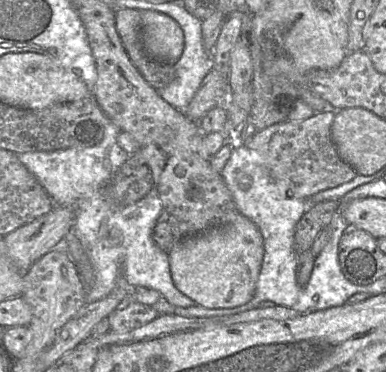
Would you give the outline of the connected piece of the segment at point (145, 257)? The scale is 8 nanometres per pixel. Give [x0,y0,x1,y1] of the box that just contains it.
[17,118,195,307]

